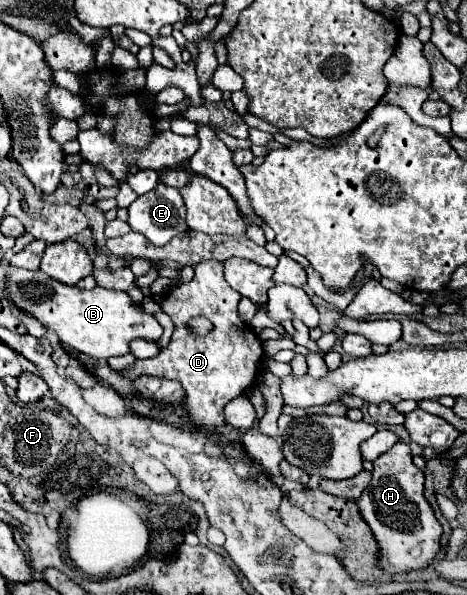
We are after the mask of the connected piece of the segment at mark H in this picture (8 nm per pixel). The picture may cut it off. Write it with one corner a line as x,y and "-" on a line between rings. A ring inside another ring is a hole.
398,441
390,451
374,459
372,481
358,499
360,513
368,521
380,545
380,567
388,573
424,569
440,551
442,527
424,499
424,473
412,463
410,447

